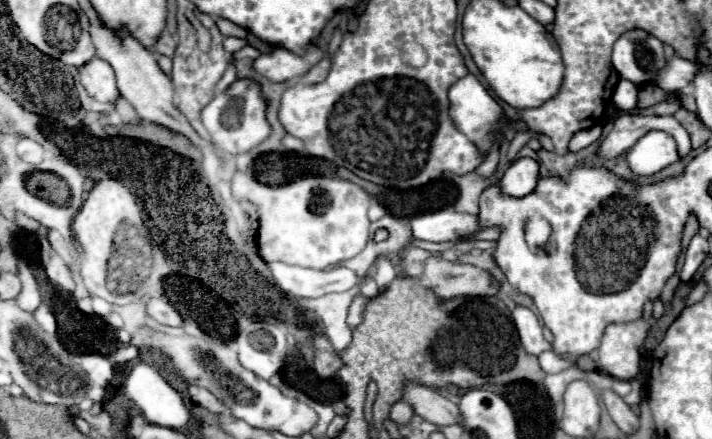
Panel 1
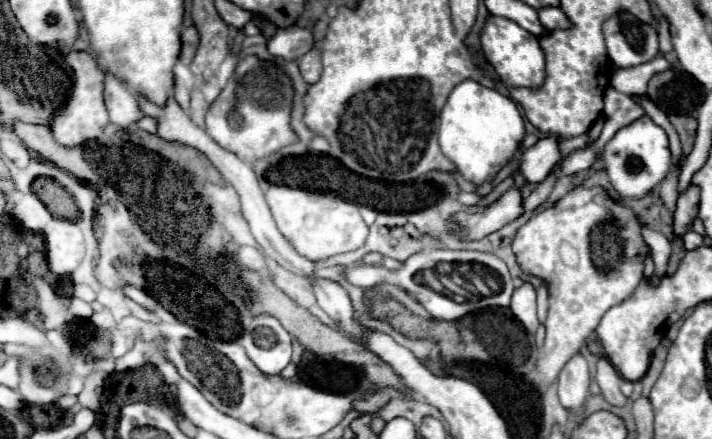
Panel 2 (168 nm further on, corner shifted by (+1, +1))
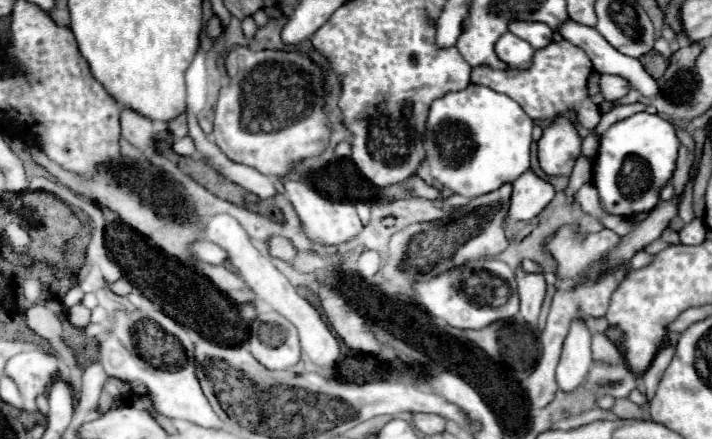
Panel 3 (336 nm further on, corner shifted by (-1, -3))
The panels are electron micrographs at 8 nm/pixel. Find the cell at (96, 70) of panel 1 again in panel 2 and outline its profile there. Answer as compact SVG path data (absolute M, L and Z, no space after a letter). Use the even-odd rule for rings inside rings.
M106 73L106 91L104 91L104 101L110 111L110 121L122 129L128 129L136 125L144 113L140 109L140 103L124 83L120 83L116 77Z

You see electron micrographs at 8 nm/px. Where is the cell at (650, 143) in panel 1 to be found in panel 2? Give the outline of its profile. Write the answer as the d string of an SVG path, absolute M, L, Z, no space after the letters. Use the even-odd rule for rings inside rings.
M648 115L622 127L604 147L604 163L610 185L624 199L642 199L648 195L670 171L670 147L666 131L656 125Z

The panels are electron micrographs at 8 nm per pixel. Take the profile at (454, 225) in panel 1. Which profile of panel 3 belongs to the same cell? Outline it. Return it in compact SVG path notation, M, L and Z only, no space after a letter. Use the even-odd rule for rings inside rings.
M526 171L512 183L512 195L510 195L510 209L506 219L510 221L528 221L542 213L542 209L552 201L554 187L534 175L532 171Z

